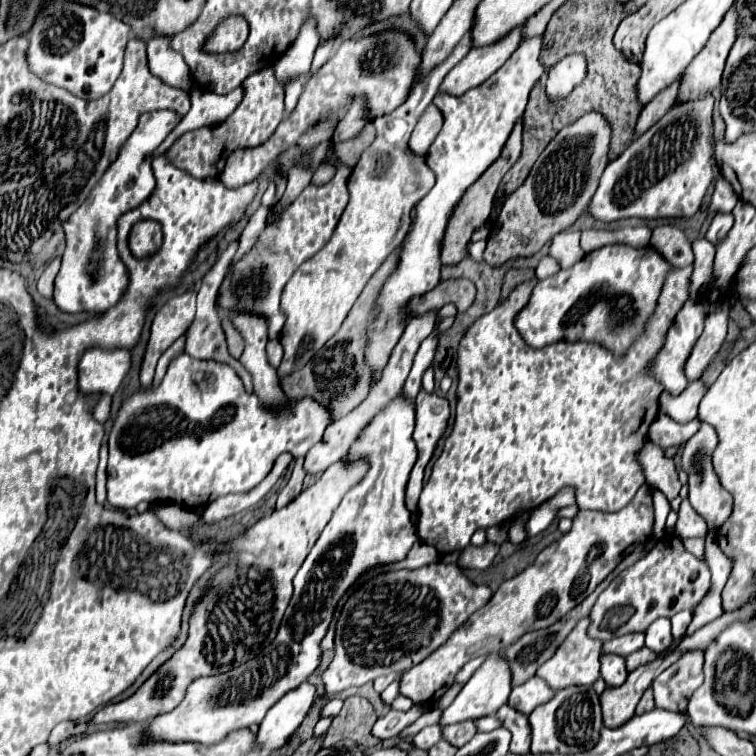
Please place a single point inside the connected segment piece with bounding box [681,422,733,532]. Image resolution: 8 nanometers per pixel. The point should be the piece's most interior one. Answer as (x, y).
(713, 504)

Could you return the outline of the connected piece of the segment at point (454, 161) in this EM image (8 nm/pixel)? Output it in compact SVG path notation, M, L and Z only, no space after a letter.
M543 36L527 38L521 46L511 54L511 58L481 86L461 94L435 94L433 104L443 114L443 128L437 134L435 142L427 152L427 164L437 174L437 184L431 192L415 204L415 218L411 222L411 230L407 234L407 242L399 252L399 260L395 272L391 272L385 284L379 290L379 296L373 304L373 320L367 326L367 344L365 344L365 362L373 370L373 384L381 378L381 372L401 338L411 314L407 312L407 304L411 298L421 296L435 288L441 280L441 246L447 222L459 204L465 190L499 158L513 126L521 120L523 110L527 106L527 98L535 82L541 78L543 68L539 64Z

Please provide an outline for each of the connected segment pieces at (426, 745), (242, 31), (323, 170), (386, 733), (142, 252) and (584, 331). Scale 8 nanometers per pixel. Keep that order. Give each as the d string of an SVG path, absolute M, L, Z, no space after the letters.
M427 726L413 738L413 744L421 750L429 750L439 740L441 740L441 728L439 726Z
M229 16L211 32L203 44L203 50L209 54L239 50L247 40L247 32L249 26L241 20L241 16Z
M321 164L321 168L317 168L315 176L313 176L313 184L325 184L327 180L331 180L335 174L335 168L331 164Z
M415 704L409 712L397 712L397 710L389 710L385 716L387 718L377 718L377 722L371 728L371 734L379 740L385 738L393 738L397 736L405 726L409 726L411 722L417 720L417 716L421 716L425 712L425 704Z
M141 220L133 226L131 236L129 236L129 244L131 244L131 252L137 258L145 258L151 252L155 252L161 246L161 226L153 220Z
M613 244L585 254L575 266L561 270L541 280L529 304L517 314L515 324L523 340L533 348L567 340L567 342L599 342L615 356L625 350L643 334L645 320L651 318L661 284L671 266L651 246L633 248Z

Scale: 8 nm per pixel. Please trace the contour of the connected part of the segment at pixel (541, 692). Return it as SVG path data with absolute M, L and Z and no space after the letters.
M533 676L525 684L513 688L513 692L509 696L509 706L517 708L517 712L529 716L537 706L549 702L553 698L553 694L555 692L545 684L545 680L541 680L539 676Z

